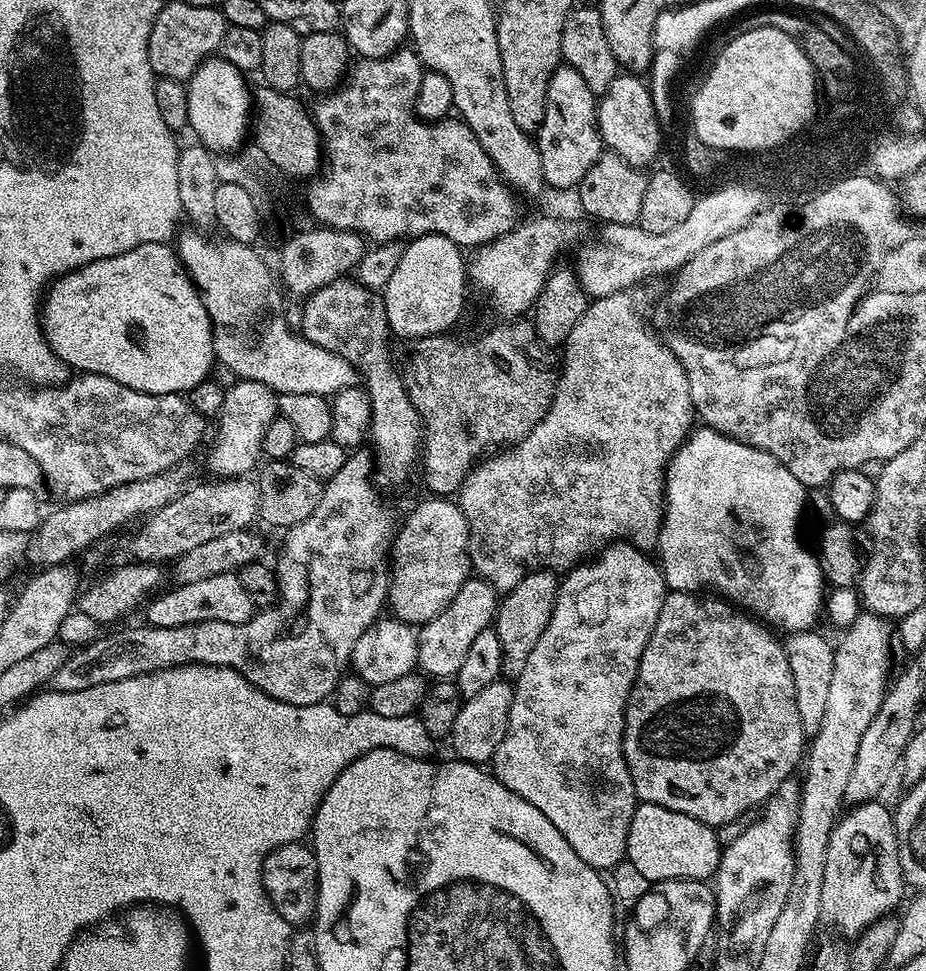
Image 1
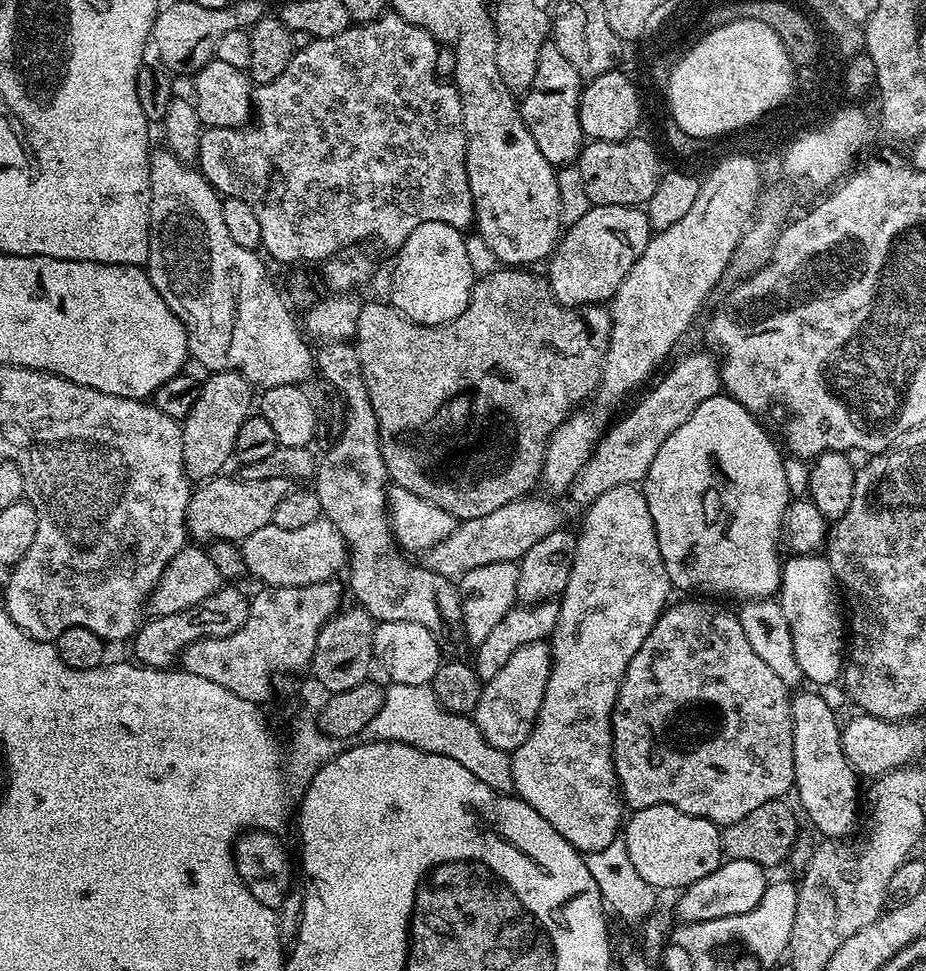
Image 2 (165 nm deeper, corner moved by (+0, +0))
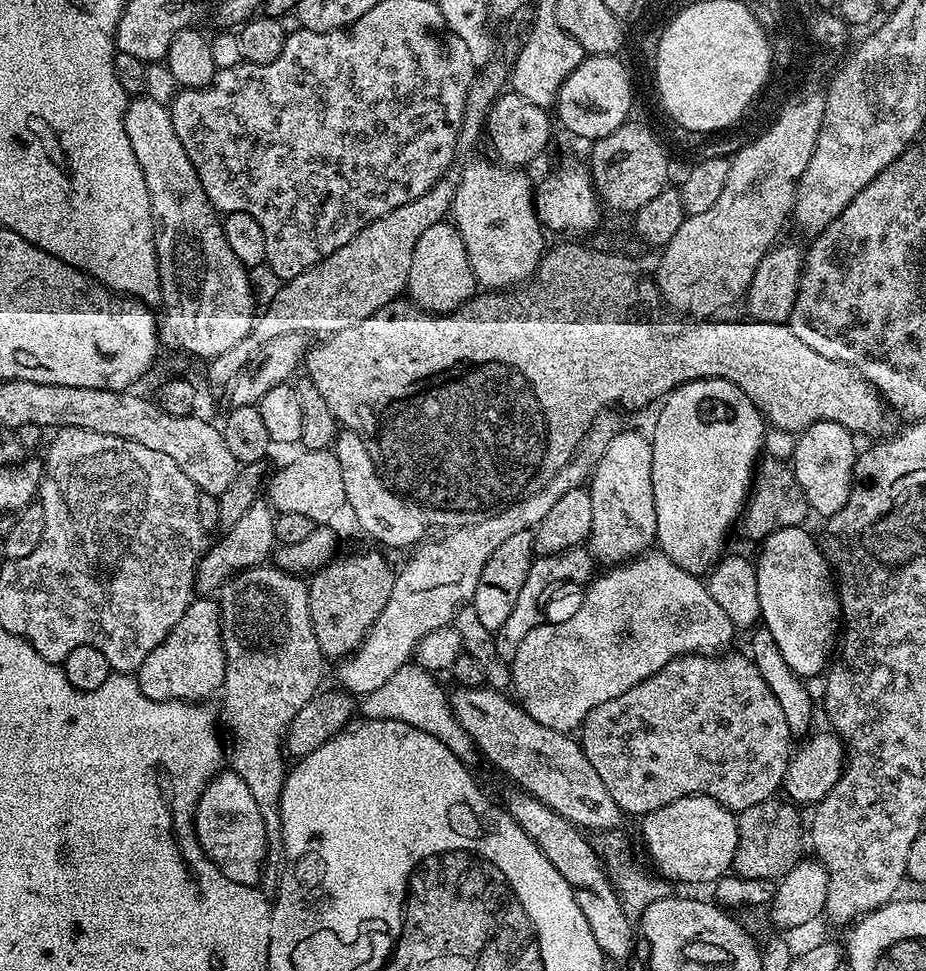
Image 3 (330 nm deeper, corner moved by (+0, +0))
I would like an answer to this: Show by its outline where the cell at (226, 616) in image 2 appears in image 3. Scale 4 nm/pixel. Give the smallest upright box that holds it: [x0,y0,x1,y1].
[134,598,226,702]

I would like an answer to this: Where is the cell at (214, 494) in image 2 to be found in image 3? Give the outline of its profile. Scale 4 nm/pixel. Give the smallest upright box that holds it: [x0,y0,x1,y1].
[266,448,346,525]

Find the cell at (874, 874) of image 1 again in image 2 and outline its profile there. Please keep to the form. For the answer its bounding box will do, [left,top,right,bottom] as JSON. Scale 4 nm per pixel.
[792,692,862,838]

